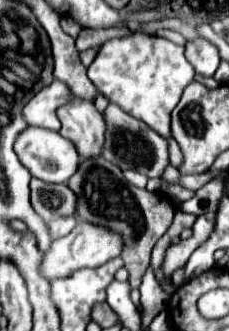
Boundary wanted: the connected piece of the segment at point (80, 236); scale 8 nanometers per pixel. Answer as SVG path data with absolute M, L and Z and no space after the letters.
M78 221L76 227L66 237L60 237L52 243L50 251L42 259L42 273L48 279L66 277L72 271L82 269L82 267L98 267L118 257L120 253L122 253L122 235L118 235L116 231L106 231L106 227L94 227L94 223Z

